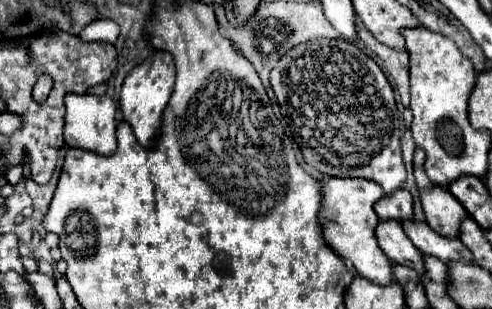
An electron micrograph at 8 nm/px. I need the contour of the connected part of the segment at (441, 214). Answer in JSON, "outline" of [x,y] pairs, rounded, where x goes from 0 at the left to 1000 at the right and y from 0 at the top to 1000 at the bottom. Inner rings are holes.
{"outline":[[[846,476],[841,489],[841,573],[850,592],[866,722],[894,761],[931,767],[935,722],[951,702],[951,689],[939,670],[939,657],[927,650],[923,631],[915,631],[907,605],[882,605],[882,592],[866,579],[858,476]]]}

